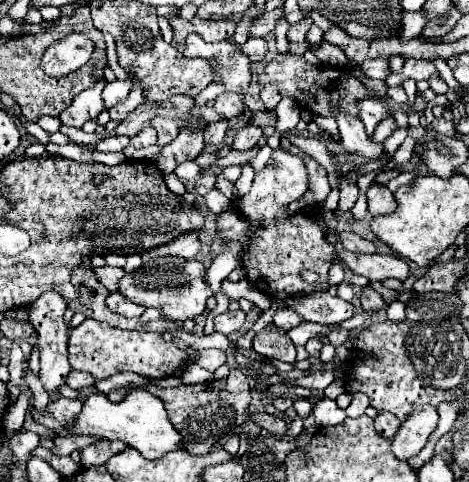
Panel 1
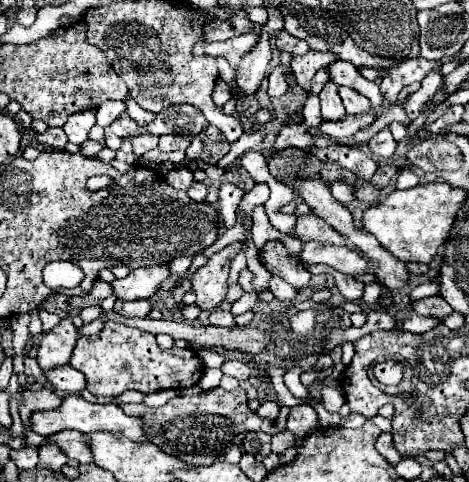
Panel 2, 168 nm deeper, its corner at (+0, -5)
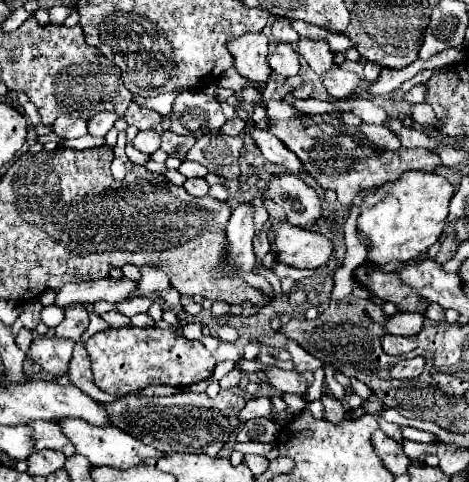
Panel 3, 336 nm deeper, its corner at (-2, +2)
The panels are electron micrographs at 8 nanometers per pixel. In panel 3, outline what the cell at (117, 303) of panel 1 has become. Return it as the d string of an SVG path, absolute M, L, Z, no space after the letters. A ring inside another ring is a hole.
M140 295L128 297L128 299L122 301L122 303L116 303L118 311L120 311L122 315L126 315L126 317L134 317L134 315L138 315L138 313L146 313L150 305L152 305L152 299L150 299L150 297L140 297Z

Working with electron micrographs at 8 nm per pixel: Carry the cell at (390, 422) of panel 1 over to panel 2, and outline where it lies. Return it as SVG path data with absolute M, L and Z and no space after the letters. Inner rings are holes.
M382 432L376 440L376 450L394 466L398 460L400 460L400 454L396 452L394 448L394 440L392 440L392 434L390 432Z

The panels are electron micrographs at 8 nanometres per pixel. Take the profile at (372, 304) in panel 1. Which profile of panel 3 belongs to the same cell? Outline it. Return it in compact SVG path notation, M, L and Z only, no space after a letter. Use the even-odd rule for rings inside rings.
M398 313L398 315L388 319L386 329L392 335L408 337L408 335L418 333L422 329L422 325L424 325L424 315L420 315L420 313Z

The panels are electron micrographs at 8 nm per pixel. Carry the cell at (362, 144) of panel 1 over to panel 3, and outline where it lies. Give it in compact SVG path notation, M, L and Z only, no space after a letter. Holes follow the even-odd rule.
M300 37L298 39L298 53L306 59L306 63L316 71L316 73L326 73L328 69L336 67L334 63L334 55L330 53L330 47L324 39L308 39L308 37Z

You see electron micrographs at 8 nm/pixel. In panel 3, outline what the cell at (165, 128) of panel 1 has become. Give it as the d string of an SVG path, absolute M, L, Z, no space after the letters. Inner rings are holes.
M164 131L162 133L162 151L166 151L170 157L178 157L180 161L186 159L186 153L192 149L192 145L196 143L194 137L182 137L178 133L172 131Z

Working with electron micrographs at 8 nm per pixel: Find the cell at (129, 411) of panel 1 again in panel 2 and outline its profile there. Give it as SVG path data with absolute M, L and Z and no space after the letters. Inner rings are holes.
M78 394L66 396L62 400L62 406L56 408L56 410L50 410L50 412L34 412L32 414L32 430L38 432L38 434L42 434L42 436L52 436L52 434L56 434L60 430L78 430L78 432L84 432L84 434L112 432L112 434L122 434L124 438L128 438L132 442L138 442L138 444L150 442L150 436L146 434L146 428L144 428L144 420L142 418L124 414L118 404L92 404L92 402L86 402Z

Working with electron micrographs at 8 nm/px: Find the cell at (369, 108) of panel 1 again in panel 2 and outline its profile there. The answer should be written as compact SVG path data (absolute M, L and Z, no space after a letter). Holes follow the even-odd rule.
M340 86L340 98L344 102L344 108L348 114L366 114L370 112L370 100L366 96L362 96L360 92L352 90L352 88L346 88L346 86Z

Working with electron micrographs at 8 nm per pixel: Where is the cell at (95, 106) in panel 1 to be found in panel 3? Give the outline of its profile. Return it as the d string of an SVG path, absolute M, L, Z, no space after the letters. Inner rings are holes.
M58 117L58 121L54 121L52 131L60 137L66 139L74 139L74 137L82 137L86 135L86 119L72 119L72 117Z

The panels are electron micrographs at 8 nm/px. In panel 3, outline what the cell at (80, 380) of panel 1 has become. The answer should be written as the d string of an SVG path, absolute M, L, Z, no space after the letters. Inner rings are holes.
M38 337L32 341L30 351L26 353L28 359L36 361L46 373L58 377L68 373L68 361L72 357L74 341L60 339L60 337Z

